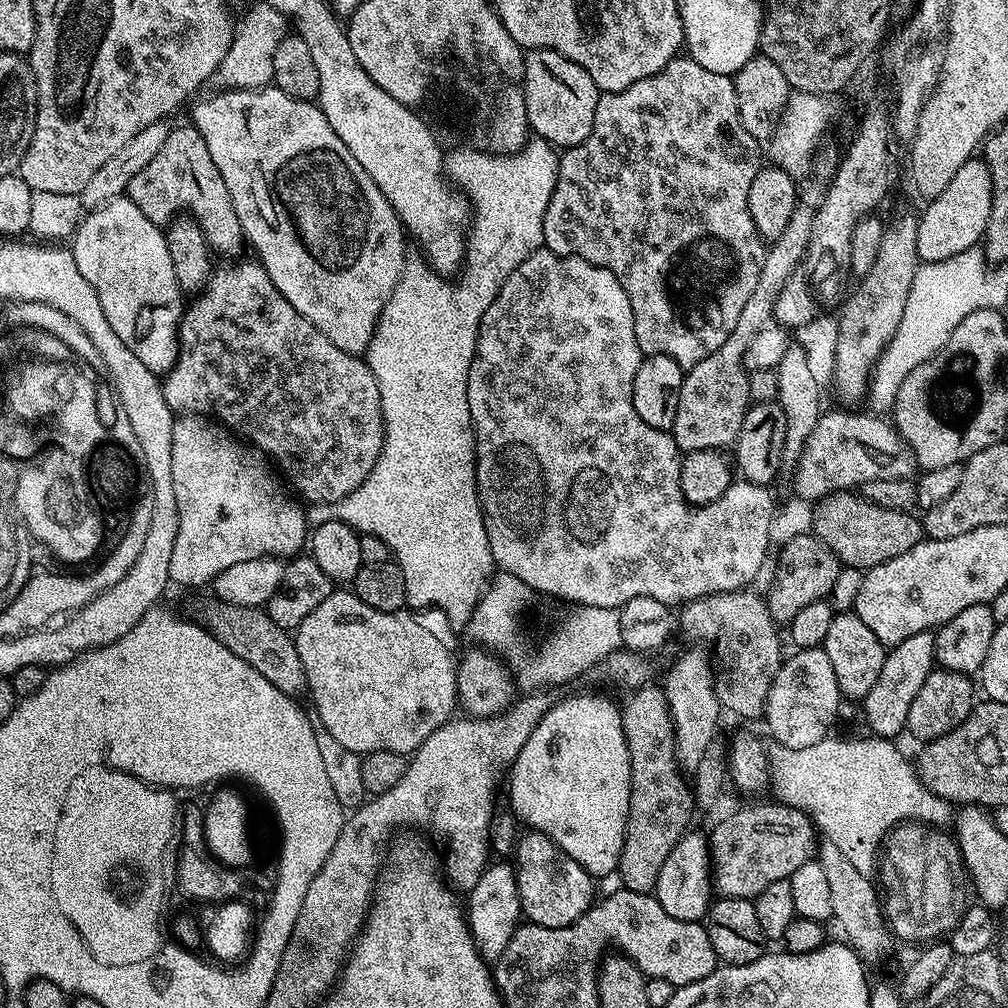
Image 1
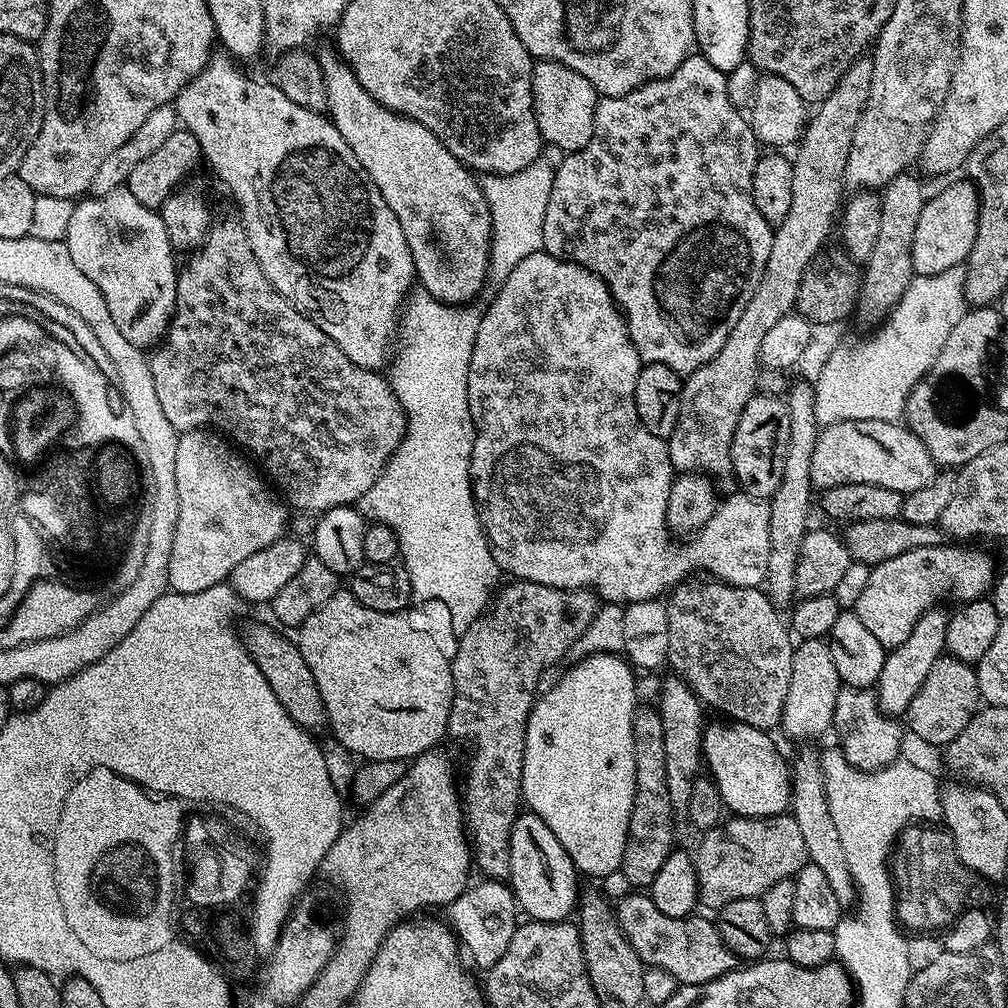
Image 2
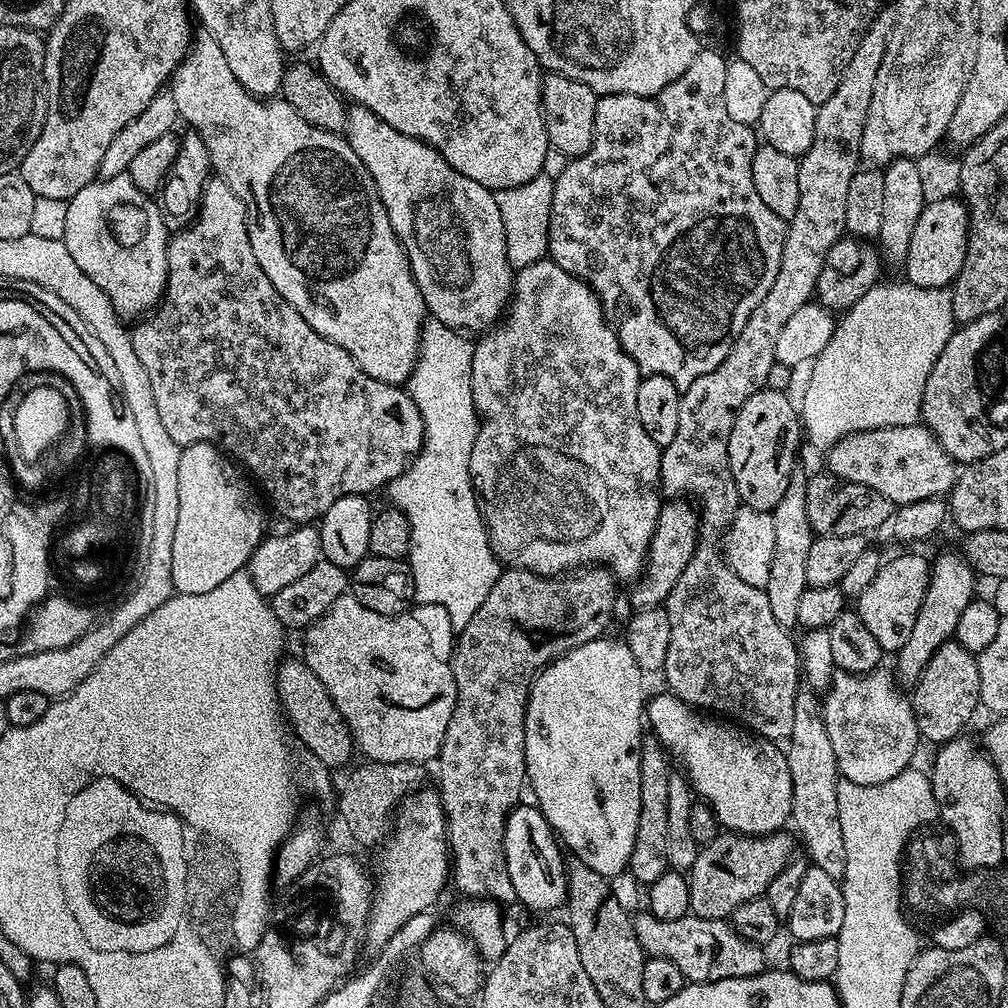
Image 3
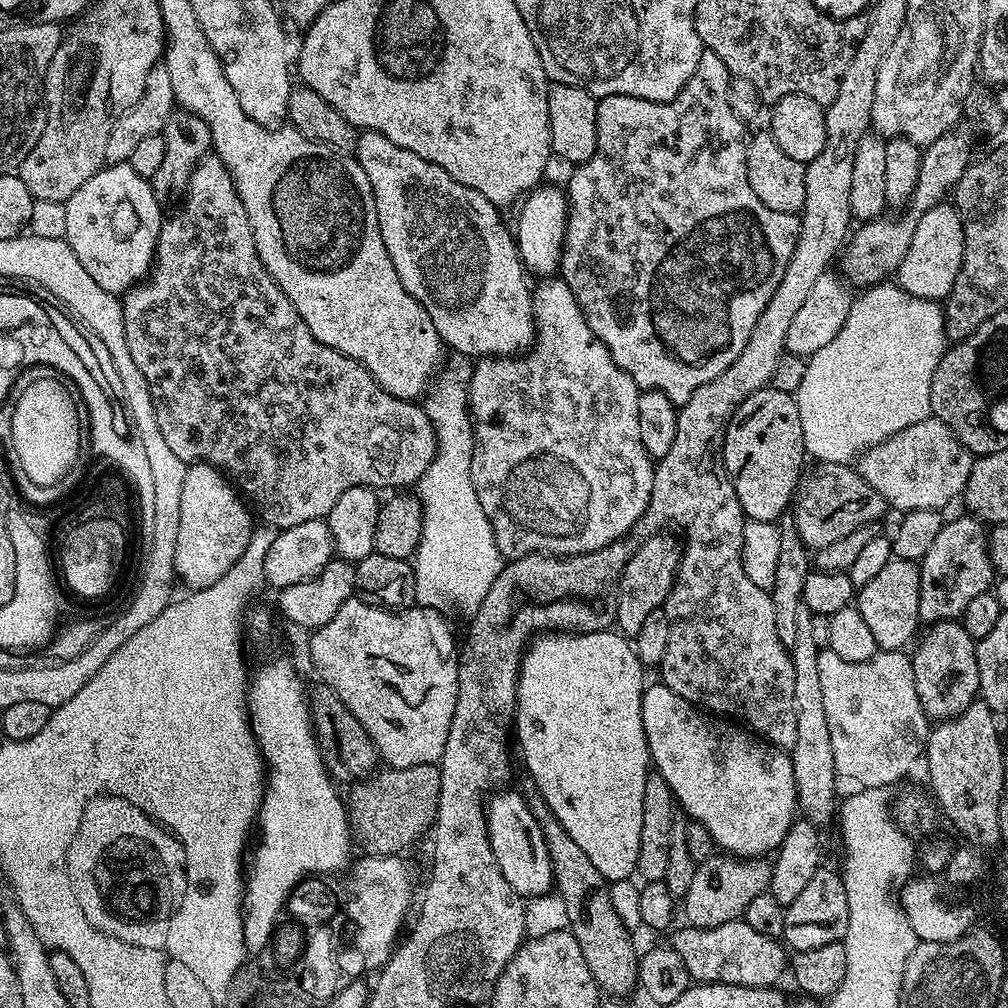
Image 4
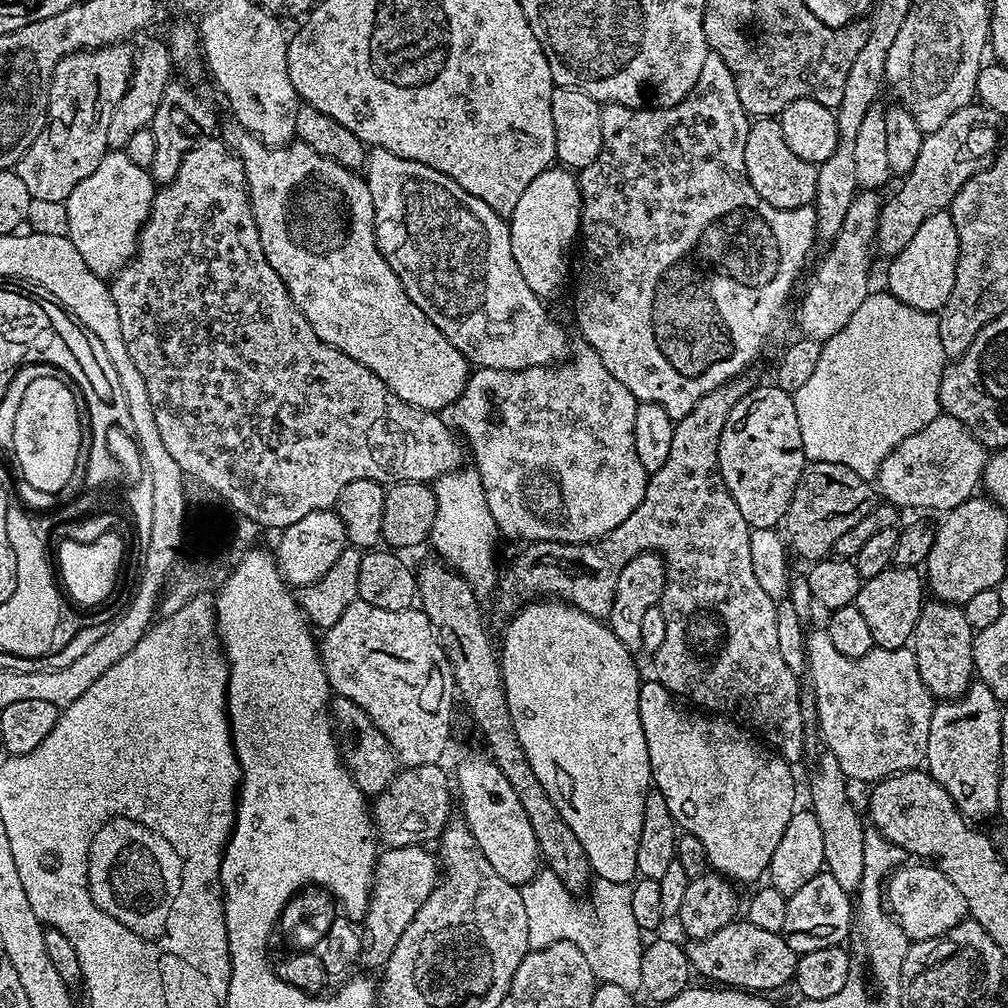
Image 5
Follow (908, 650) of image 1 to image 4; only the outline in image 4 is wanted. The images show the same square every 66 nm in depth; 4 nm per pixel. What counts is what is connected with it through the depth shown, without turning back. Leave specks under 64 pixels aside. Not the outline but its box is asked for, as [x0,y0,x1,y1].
[918,514,994,622]

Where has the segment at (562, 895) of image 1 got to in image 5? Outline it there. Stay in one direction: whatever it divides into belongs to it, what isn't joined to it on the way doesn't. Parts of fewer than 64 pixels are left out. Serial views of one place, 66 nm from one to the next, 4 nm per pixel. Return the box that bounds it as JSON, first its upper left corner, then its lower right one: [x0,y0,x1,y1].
[454,752,542,886]

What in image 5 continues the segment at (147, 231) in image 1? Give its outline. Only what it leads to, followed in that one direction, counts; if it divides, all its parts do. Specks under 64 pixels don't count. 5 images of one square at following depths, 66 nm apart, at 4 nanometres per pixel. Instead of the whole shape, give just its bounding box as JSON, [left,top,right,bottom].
[65,150,158,278]

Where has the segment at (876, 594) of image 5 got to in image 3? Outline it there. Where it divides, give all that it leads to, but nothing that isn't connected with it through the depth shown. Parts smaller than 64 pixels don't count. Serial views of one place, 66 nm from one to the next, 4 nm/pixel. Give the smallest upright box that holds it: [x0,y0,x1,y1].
[854,556,929,654]

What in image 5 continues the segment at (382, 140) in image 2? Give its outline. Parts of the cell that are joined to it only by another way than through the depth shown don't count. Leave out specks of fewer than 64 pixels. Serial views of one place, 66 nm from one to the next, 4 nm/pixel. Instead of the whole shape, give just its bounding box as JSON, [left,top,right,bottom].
[362,148,569,370]

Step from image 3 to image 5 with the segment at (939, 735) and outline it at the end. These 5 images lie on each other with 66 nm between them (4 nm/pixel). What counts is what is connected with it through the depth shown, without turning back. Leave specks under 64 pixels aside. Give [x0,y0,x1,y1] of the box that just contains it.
[911,599,974,701]

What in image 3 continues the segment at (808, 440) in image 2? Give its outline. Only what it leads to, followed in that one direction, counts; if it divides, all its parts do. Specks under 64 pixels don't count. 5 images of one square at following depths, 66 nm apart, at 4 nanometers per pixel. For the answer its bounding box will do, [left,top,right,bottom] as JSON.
[763,466,814,630]

